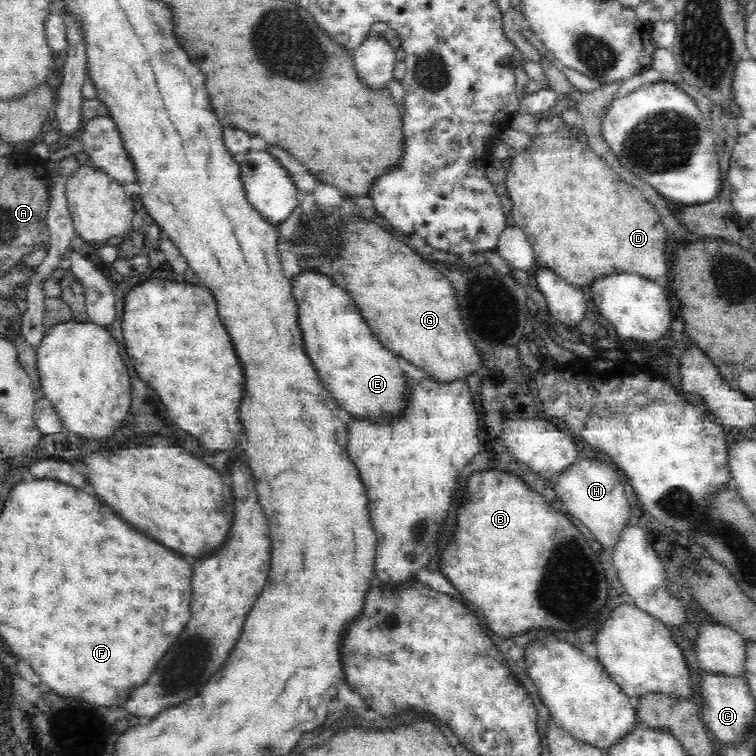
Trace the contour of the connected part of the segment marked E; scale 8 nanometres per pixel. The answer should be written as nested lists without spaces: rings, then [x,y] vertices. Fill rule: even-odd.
[[[299,270],[290,280],[296,301],[298,329],[302,333],[303,349],[313,364],[324,388],[330,390],[344,414],[356,419],[391,419],[403,409],[408,394],[406,374],[400,368],[398,356],[380,344],[379,338],[367,326],[353,298],[328,276],[314,270]]]

